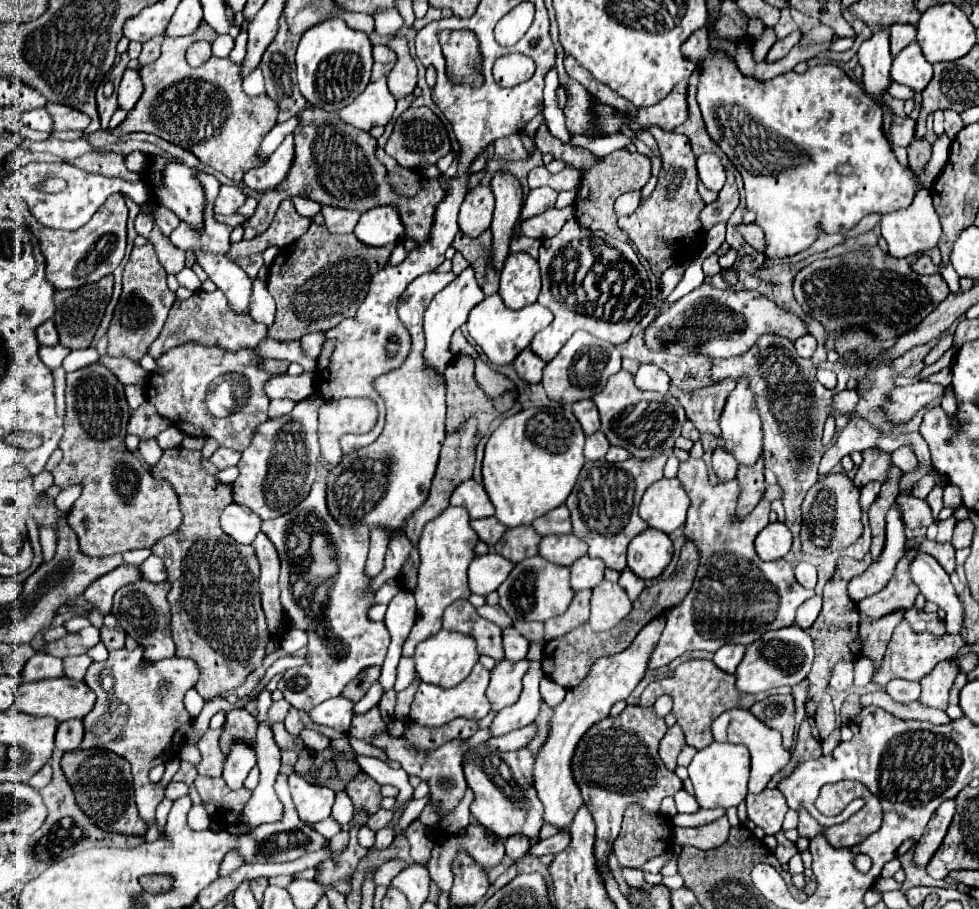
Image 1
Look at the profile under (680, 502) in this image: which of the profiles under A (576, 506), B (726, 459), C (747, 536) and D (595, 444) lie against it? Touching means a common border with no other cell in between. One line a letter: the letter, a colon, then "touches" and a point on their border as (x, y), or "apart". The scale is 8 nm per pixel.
A: touches (640, 502)
B: apart
C: touches (688, 499)
D: apart

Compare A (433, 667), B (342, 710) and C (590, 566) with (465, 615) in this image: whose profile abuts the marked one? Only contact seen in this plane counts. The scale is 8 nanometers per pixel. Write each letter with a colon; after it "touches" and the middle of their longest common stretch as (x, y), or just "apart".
A: touches (464, 634)
B: apart
C: apart

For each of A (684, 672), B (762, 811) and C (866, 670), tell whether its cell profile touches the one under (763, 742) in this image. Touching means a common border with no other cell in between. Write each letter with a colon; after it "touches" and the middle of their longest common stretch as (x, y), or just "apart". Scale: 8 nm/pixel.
A: touches (716, 718)
B: touches (758, 792)
C: apart

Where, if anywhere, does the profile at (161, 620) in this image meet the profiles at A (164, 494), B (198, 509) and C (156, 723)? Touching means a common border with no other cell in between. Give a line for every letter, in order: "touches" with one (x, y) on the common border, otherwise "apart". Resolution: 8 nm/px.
A: apart
B: touches (170, 616)
C: touches (161, 658)

